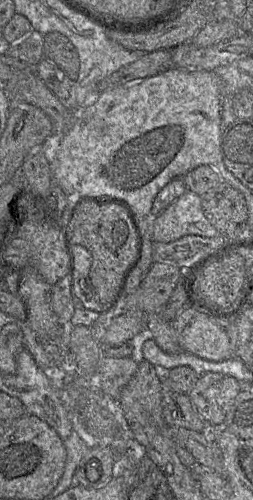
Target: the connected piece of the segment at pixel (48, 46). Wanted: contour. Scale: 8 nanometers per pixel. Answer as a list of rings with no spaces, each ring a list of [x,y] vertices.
[[[49,32],[43,35],[43,56],[57,65],[74,82],[79,73],[79,57],[69,39],[59,32]]]

